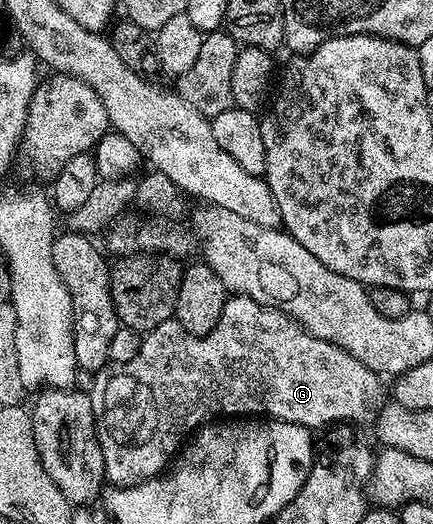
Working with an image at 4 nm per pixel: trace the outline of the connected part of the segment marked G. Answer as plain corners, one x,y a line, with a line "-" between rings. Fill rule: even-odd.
232,294
228,298
225,309
221,309
221,321
213,325
209,334
190,335
181,329
179,322
174,317
165,320
157,329
146,332
139,340
138,354
131,361
124,363
108,362
106,367
94,372
95,384
89,387
91,404
93,405
93,417
95,418
95,432
97,441
101,445
101,457
105,461
103,474
108,484
116,487
132,487
134,483
143,483
147,479
153,479
163,474
169,464
174,460
177,452
184,446
185,440
200,427
218,420
220,417
266,417
269,419
284,419
287,423
296,423
308,429
323,427
326,423
339,423
342,419
352,419
355,423
370,424
378,415
385,402
383,396
384,380
375,371
370,371
357,357
345,353
345,349
337,349
329,341
321,341
313,337
293,317
281,313
272,307
261,305
244,295

